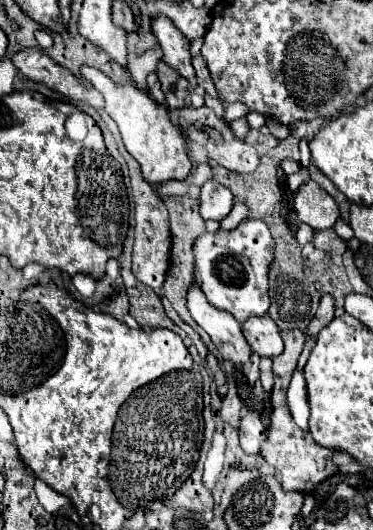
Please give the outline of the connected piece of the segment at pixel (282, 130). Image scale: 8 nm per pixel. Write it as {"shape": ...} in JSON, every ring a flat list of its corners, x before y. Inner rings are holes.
{"shape":[[270,118,270,120,266,122,266,126,270,128,270,132,272,132,278,140,284,140,284,138,290,134,290,128,288,128,286,124,280,124,280,122,274,120,274,118]]}

